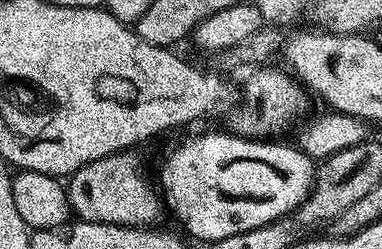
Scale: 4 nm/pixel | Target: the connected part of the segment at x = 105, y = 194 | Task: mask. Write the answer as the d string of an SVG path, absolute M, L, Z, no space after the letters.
M132 150L115 152L112 156L98 158L86 166L82 166L77 172L72 173L66 184L68 201L72 205L75 215L80 220L89 220L95 224L121 224L123 228L147 228L155 225L155 220L160 216L160 202L162 196L152 189L150 181L144 177L144 172L140 169L140 160L137 153Z

